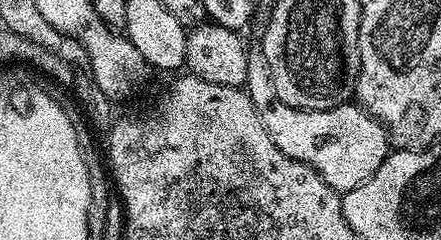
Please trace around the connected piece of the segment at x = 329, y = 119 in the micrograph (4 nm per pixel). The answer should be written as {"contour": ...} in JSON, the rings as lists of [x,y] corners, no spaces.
{"contour":[[[247,64],[244,89],[251,96],[251,104],[255,104],[263,128],[267,128],[267,136],[271,136],[271,140],[275,140],[275,148],[291,156],[291,160],[299,160],[315,168],[331,189],[344,192],[363,184],[391,153],[388,132],[360,105],[346,104],[330,110],[300,110],[283,104],[275,88],[267,88],[267,80],[273,78],[263,78],[259,64]]]}

